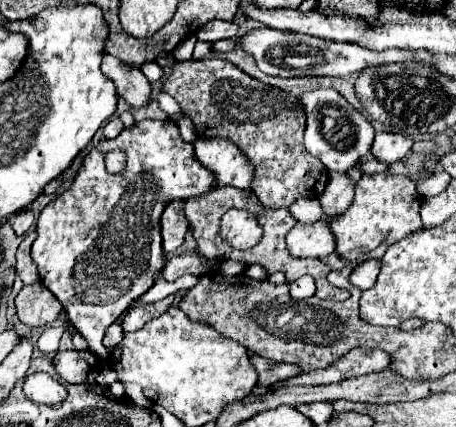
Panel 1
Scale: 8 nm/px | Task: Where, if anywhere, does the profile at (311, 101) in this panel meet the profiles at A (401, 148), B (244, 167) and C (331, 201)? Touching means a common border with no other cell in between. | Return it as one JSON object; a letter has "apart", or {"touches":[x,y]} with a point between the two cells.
{"A":{"touches":[372,144]},"B":"apart","C":{"touches":[338,172]}}

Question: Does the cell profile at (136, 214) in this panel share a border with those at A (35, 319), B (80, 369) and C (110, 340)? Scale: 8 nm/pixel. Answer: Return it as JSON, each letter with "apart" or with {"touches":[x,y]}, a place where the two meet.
{"A":{"touches":[53,294]},"B":{"touches":[93,354]},"C":{"touches":[103,337]}}

